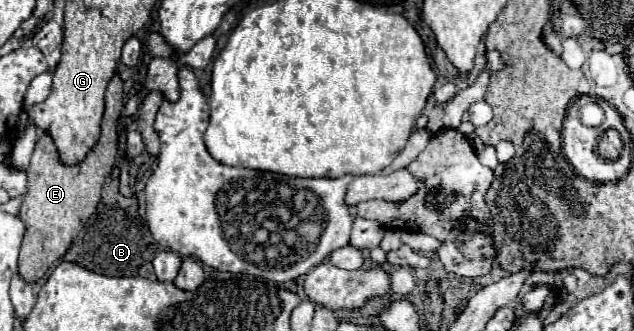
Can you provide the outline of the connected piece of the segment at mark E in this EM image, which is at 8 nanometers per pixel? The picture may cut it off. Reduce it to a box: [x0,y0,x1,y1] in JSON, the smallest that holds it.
[19,74,123,282]

